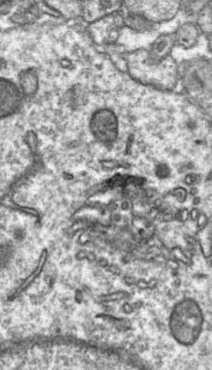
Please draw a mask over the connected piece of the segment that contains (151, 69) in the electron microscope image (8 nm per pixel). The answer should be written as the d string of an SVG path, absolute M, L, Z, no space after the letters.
M117 43L97 45L100 52L118 53L127 61L128 73L142 84L152 85L162 90L175 90L179 84L179 67L176 61L168 54L159 62L150 57L150 51L139 49L134 52L118 52Z

